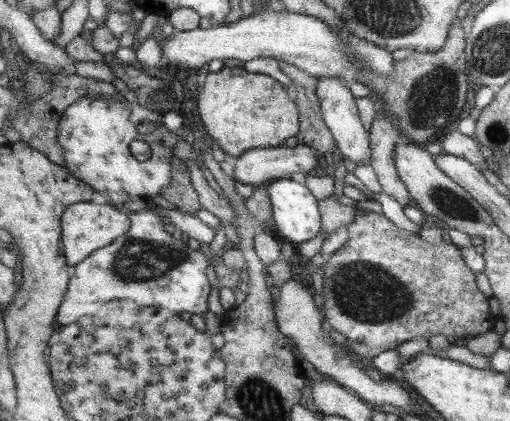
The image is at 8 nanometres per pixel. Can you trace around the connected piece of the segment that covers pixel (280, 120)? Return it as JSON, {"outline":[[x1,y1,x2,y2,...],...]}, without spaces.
{"outline":[[222,67,215,73,207,73,206,80,197,94,199,118,209,136,224,151,227,158,234,160,245,151,258,148,276,148,286,138,298,134,298,110,288,98,284,88,272,78,260,73,248,73,241,67]]}

